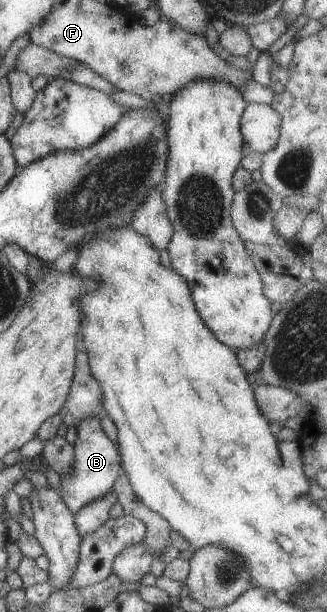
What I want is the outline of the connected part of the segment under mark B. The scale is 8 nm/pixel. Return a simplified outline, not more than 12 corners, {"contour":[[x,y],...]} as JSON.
{"contour":[[99,416],[81,420],[58,491],[73,514],[124,473]]}

